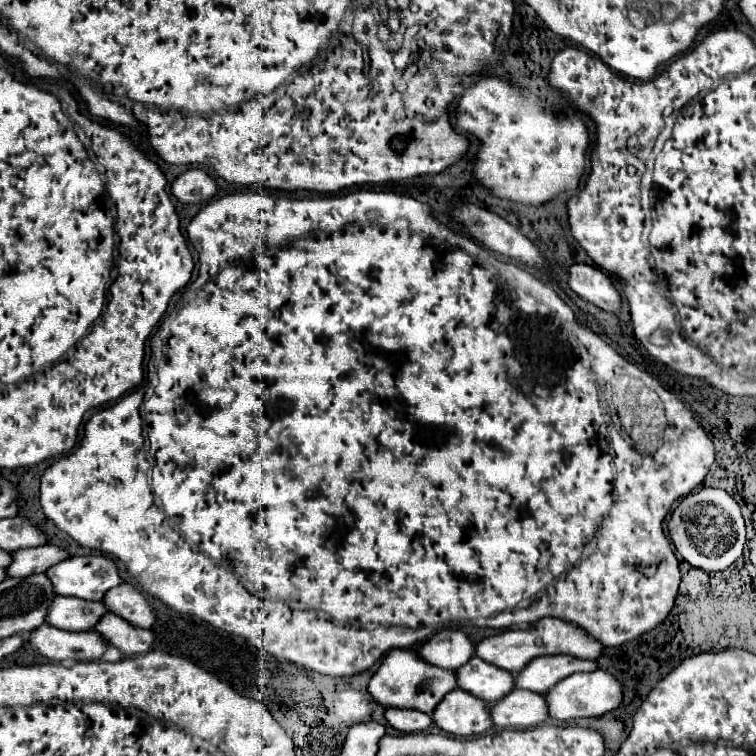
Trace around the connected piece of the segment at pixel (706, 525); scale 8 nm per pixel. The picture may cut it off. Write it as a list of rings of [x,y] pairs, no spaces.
[[[702,488],[682,498],[668,520],[668,534],[686,562],[708,572],[728,568],[742,554],[746,544],[740,506],[728,492],[720,488]]]

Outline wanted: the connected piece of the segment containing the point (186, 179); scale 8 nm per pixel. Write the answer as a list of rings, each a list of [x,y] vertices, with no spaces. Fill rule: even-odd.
[[[190,168],[174,180],[172,194],[184,204],[206,202],[216,194],[216,182],[208,176],[208,172],[200,168]]]

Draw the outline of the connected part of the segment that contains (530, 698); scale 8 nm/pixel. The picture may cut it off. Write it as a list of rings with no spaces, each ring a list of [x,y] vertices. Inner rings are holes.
[[[512,690],[490,708],[490,720],[496,728],[530,728],[548,720],[548,704],[540,694]]]

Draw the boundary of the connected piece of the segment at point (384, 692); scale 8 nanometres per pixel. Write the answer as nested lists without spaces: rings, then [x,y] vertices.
[[[392,650],[368,682],[368,694],[380,706],[396,706],[408,710],[420,710],[432,714],[436,704],[446,696],[446,692],[456,688],[456,672],[426,664],[416,656],[414,650]]]

